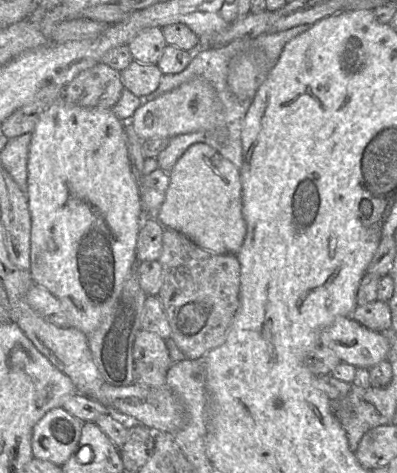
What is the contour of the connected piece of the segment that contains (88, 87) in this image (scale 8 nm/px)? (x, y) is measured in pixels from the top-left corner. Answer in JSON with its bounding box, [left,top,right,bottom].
[64,62,123,109]

